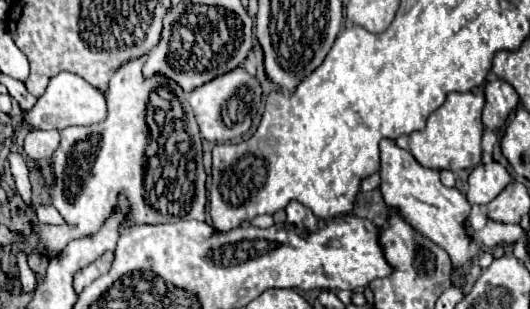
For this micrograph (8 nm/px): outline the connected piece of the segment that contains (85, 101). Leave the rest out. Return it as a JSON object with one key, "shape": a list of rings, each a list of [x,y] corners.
{"shape":[[[60,72],[56,78],[50,78],[46,92],[36,100],[32,110],[24,110],[24,124],[36,130],[62,130],[68,126],[86,126],[96,124],[106,118],[104,96],[90,86],[84,78],[72,72]]]}

